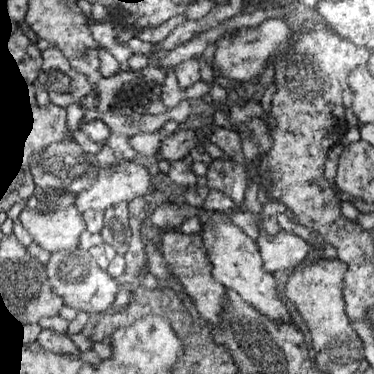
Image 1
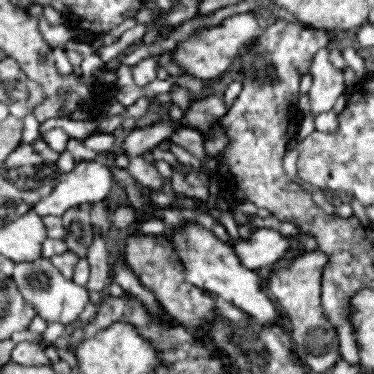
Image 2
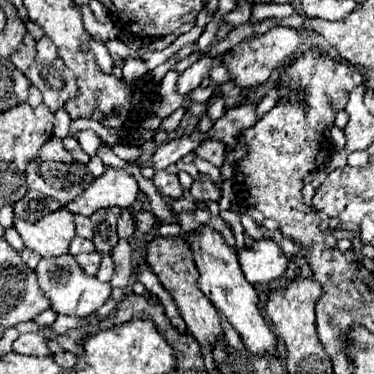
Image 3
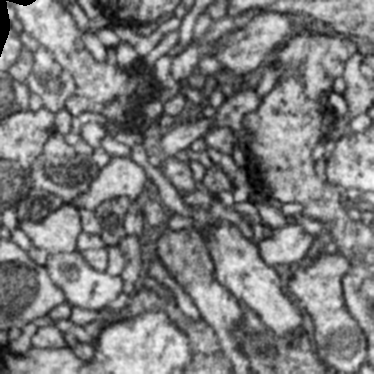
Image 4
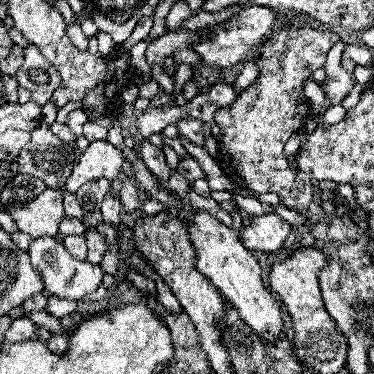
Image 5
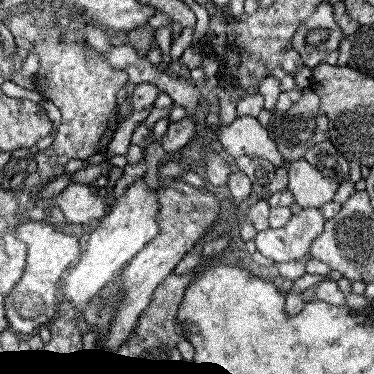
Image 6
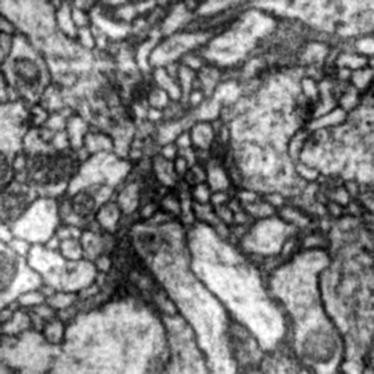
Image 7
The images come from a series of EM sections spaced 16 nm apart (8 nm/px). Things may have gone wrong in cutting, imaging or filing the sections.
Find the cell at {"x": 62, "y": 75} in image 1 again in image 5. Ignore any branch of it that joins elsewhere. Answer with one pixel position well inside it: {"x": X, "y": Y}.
{"x": 36, "y": 74}

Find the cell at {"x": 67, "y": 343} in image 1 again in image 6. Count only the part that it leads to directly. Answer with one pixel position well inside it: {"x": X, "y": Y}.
{"x": 327, "y": 291}

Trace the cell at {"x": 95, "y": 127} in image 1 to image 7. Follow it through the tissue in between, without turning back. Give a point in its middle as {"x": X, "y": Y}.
{"x": 76, "y": 129}

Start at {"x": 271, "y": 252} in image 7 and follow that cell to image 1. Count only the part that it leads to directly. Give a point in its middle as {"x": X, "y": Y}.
{"x": 286, "y": 252}

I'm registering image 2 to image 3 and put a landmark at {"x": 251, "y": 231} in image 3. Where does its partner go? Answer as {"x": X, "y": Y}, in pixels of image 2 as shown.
{"x": 246, "y": 225}

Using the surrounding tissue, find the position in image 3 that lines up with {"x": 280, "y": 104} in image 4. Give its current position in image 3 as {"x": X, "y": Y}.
{"x": 278, "y": 125}

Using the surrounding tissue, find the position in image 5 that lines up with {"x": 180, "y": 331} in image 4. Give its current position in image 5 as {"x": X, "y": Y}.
{"x": 162, "y": 325}

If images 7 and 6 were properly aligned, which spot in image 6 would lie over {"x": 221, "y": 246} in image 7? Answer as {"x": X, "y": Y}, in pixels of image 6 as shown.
{"x": 123, "y": 208}

